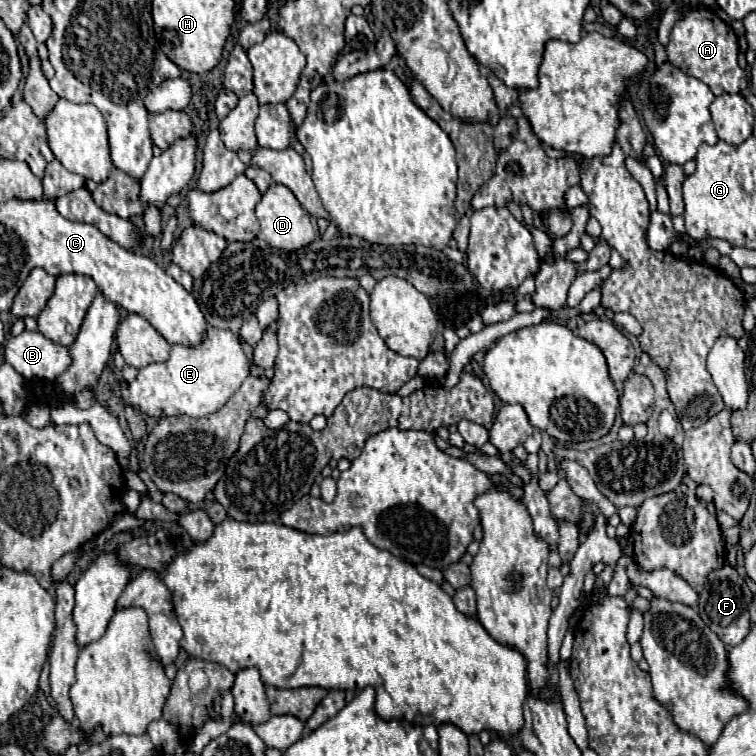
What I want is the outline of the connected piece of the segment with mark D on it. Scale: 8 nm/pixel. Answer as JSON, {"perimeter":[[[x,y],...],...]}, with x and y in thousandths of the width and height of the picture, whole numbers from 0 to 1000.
{"perimeter":[[[357,245],[347,258],[347,266],[339,274],[339,287],[344,292],[344,313],[362,329],[373,332],[394,332],[418,316],[419,307],[413,300],[410,282],[402,279],[389,261],[389,255],[378,245]]]}

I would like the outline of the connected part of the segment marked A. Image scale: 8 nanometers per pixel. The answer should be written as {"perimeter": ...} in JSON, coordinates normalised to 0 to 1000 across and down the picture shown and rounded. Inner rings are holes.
{"perimeter":[[[910,9],[905,12],[902,25],[897,25],[886,41],[886,57],[881,60],[884,81],[905,94],[913,102],[926,104],[939,115],[944,126],[958,123],[984,123],[989,115],[989,99],[979,91],[976,75],[976,52],[966,33],[960,33],[942,12],[937,9]]]}

